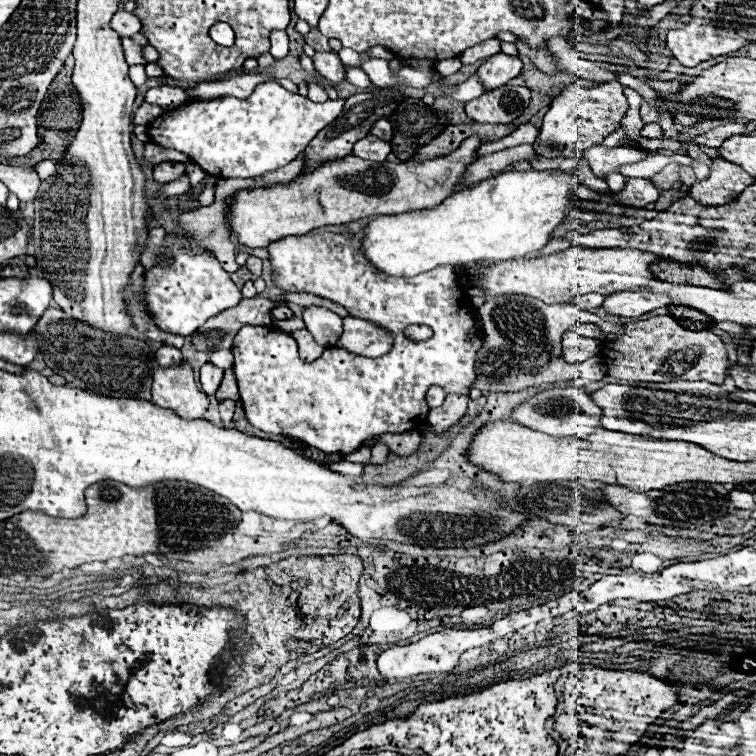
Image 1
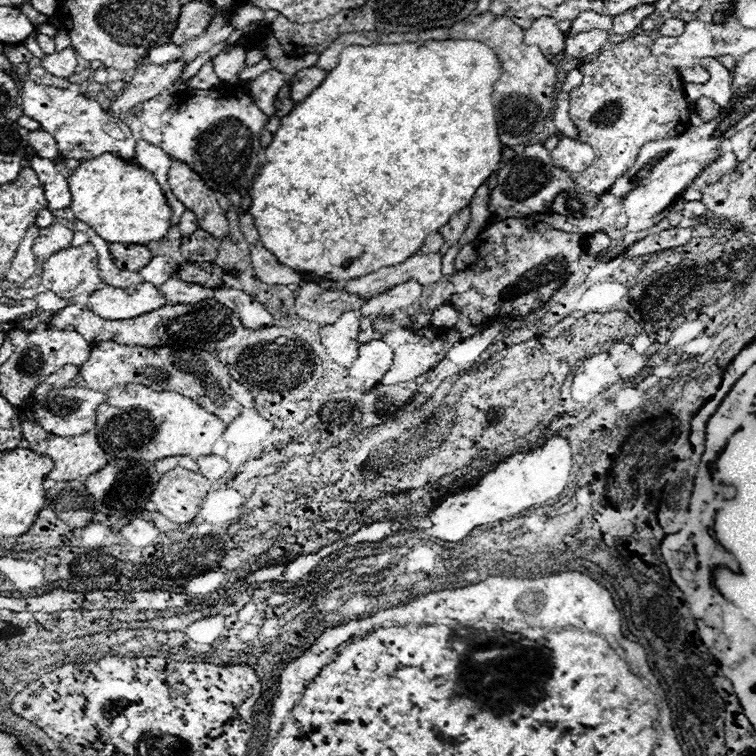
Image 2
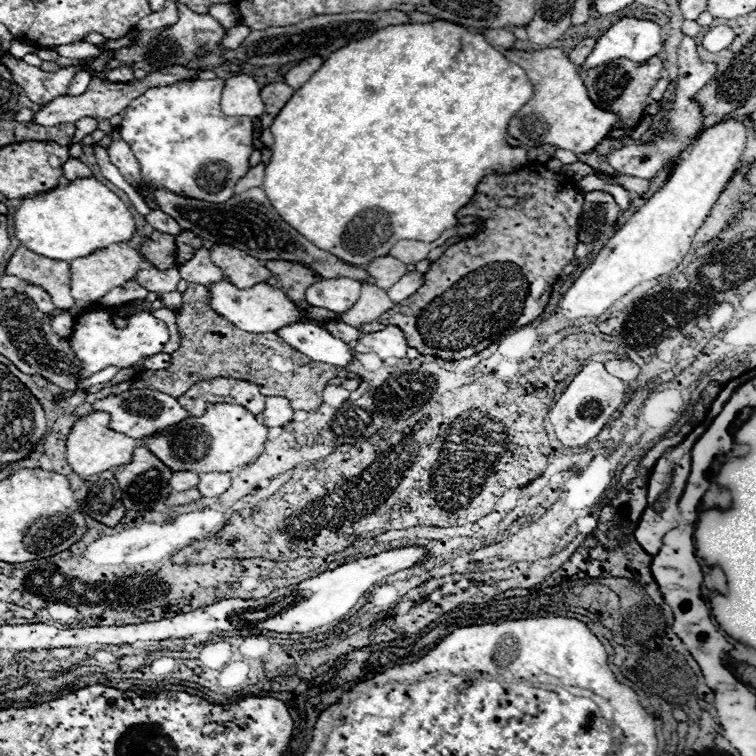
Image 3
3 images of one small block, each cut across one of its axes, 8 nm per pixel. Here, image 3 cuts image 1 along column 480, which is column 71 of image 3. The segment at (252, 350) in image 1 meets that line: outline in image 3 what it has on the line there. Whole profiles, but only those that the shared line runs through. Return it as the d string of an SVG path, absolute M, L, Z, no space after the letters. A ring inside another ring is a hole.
M94 308L86 314L82 314L72 330L70 346L76 352L76 356L82 362L82 378L92 376L94 372L114 364L118 368L130 368L134 362L138 362L142 356L152 356L162 352L164 344L168 342L168 328L162 320L154 318L150 312L134 314L124 330L116 330L110 324L110 314L102 308Z

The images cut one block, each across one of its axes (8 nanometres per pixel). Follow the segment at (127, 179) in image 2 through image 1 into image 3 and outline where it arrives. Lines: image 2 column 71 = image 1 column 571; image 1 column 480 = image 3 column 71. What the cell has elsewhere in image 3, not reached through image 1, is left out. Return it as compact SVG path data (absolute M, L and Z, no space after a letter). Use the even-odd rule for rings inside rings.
M94 176L74 180L68 186L56 186L54 190L34 198L26 198L14 214L14 234L26 248L40 256L64 262L88 256L108 244L128 242L134 232L136 222L128 206Z

